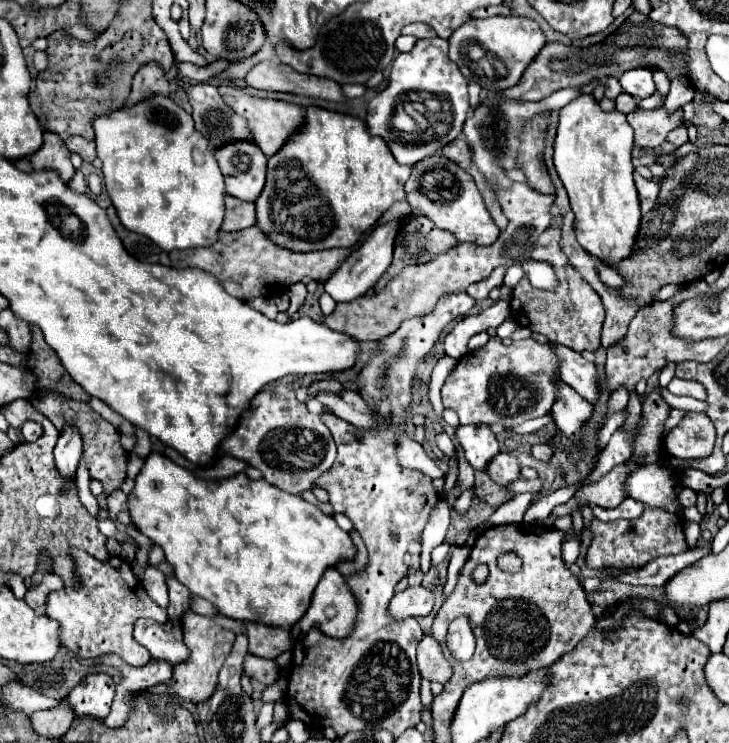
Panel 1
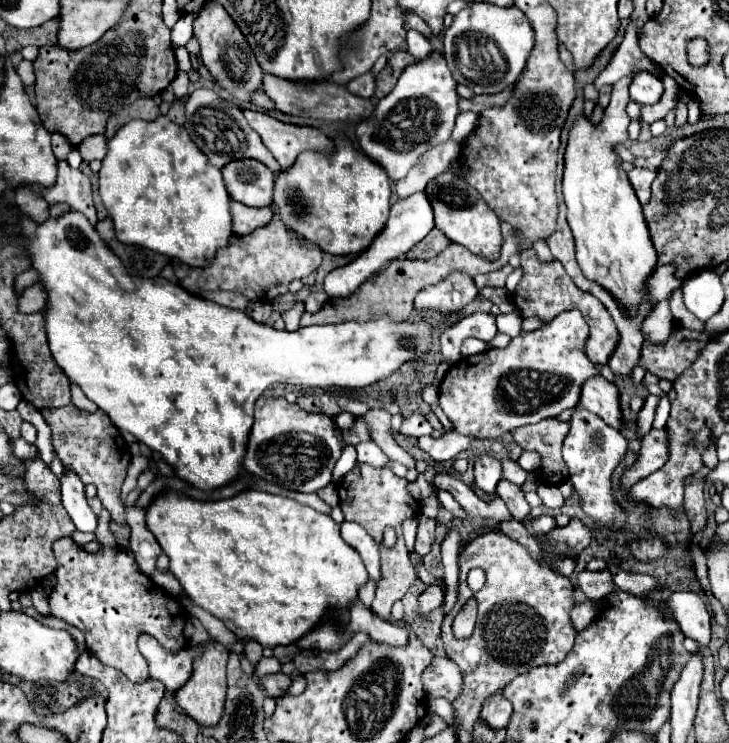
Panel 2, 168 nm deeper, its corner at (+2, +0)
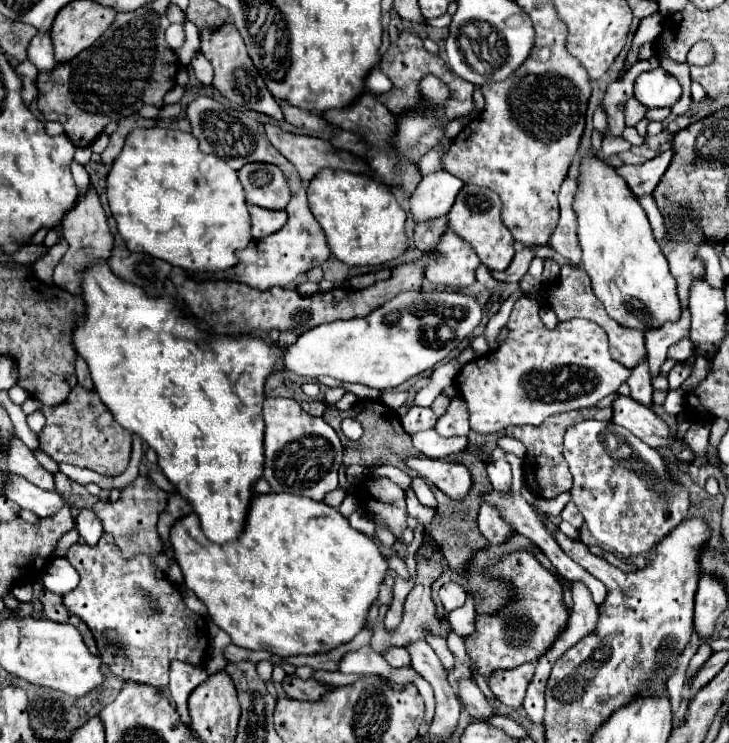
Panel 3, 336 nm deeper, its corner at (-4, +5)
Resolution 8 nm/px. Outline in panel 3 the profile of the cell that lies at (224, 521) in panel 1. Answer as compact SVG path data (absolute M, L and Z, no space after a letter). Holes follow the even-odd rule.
M266 493L266 495L254 495L252 501L250 501L250 509L248 509L248 515L246 515L246 523L244 523L244 529L242 533L238 535L238 539L234 541L228 541L224 545L218 545L218 543L208 543L202 527L200 527L200 519L196 513L190 513L190 515L184 515L180 517L178 521L174 521L174 525L170 527L170 543L172 543L172 549L174 549L174 557L176 557L176 563L180 565L182 569L182 575L184 575L184 583L188 589L192 589L196 593L196 597L208 607L208 619L224 629L230 637L232 637L232 643L240 645L240 647L246 647L246 649L252 649L252 651L258 651L258 649L266 649L278 657L288 657L288 655L310 655L310 653L326 653L342 643L348 643L364 625L366 625L366 617L368 617L368 607L376 601L378 597L378 587L380 583L384 581L384 575L388 571L388 561L382 557L378 545L358 533L356 529L350 527L348 519L340 515L338 509L326 505L326 503L320 503L320 501L314 501L314 499L308 499L308 497L300 497L300 495L292 495L292 493Z

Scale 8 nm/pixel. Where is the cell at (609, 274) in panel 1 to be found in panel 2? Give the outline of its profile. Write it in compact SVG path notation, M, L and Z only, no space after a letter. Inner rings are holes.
M664 264L664 266L658 266L654 276L648 280L648 290L650 290L650 296L660 302L660 300L666 300L672 296L674 290L678 290L682 284L682 280L676 278L676 268L674 264Z

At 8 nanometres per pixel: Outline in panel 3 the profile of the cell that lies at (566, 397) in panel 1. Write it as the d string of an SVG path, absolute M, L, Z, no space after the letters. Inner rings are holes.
M586 419L572 425L564 435L564 459L574 475L572 501L578 505L594 539L618 555L630 557L652 549L662 537L666 537L686 517L690 501L688 491L670 481L664 461L654 447L636 439L624 427L616 427L610 421Z

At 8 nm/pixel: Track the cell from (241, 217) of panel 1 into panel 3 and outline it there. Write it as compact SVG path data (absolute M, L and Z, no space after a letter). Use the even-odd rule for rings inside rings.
M248 205L248 211L252 217L252 237L254 239L262 239L266 235L272 235L288 219L286 211L276 211L276 209L264 209L264 207L256 207L256 205Z

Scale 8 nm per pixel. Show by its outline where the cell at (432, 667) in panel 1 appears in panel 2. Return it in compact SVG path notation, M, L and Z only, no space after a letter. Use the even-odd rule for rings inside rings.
M434 656L432 664L422 674L424 692L428 698L446 698L454 702L462 692L462 672L450 658Z

